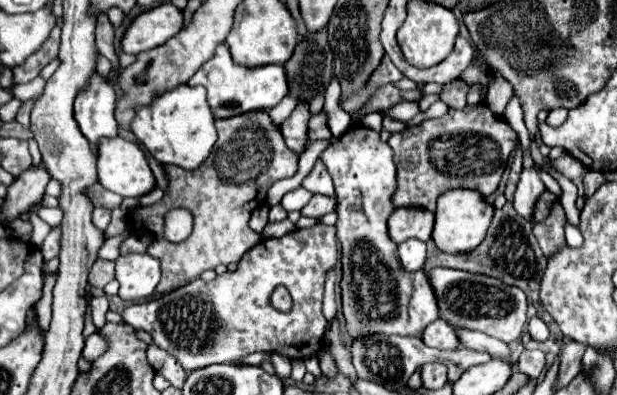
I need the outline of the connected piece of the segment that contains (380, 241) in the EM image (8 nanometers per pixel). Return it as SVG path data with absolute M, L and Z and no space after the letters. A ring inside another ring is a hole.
M352 125L336 143L332 143L324 153L322 161L326 163L336 197L338 197L338 241L342 245L342 311L346 317L346 333L348 343L356 339L358 335L376 333L376 325L382 325L382 333L396 333L396 335L416 335L420 337L426 325L438 319L438 305L434 291L426 279L424 271L402 271L400 259L396 255L396 245L390 241L386 231L388 215L392 213L390 197L394 193L394 177L396 177L396 165L392 159L392 149L388 143L380 139L378 131L372 131L364 125Z

